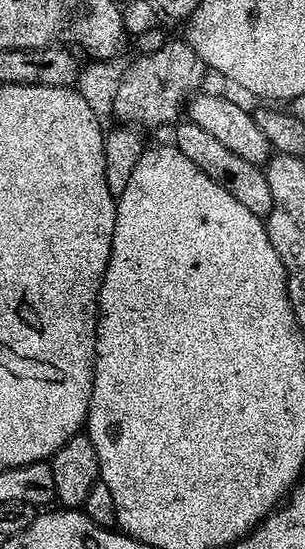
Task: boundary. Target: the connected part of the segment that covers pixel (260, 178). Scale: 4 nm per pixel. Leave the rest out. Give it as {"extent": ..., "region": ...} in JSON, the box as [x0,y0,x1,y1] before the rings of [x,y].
{"extent":[173,119,273,219],"region":[[[189,119],[184,120],[184,125],[178,125],[174,126],[176,129],[173,144],[181,151],[181,155],[193,159],[193,163],[197,163],[197,167],[201,167],[201,171],[205,171],[205,175],[209,175],[209,179],[213,179],[213,183],[224,185],[233,195],[233,199],[237,199],[237,203],[242,203],[248,211],[253,211],[253,215],[266,219],[273,207],[273,195],[269,192],[266,172],[260,166],[233,155],[233,151],[229,151],[229,147],[225,147],[217,139],[213,139],[213,135],[209,135],[209,131],[197,127]]]}

